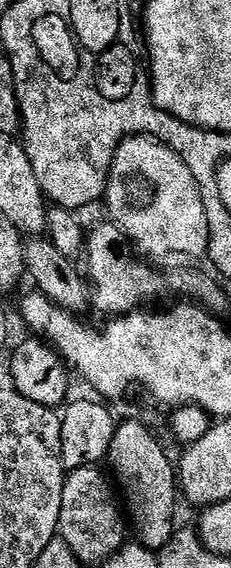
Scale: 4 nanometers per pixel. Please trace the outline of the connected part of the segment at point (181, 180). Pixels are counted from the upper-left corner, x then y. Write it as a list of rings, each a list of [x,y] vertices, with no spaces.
[[[133,135],[116,148],[103,200],[108,201],[111,220],[120,226],[135,252],[137,249],[139,256],[149,262],[167,257],[200,257],[208,249],[210,213],[204,207],[194,175],[173,149],[154,137]]]

